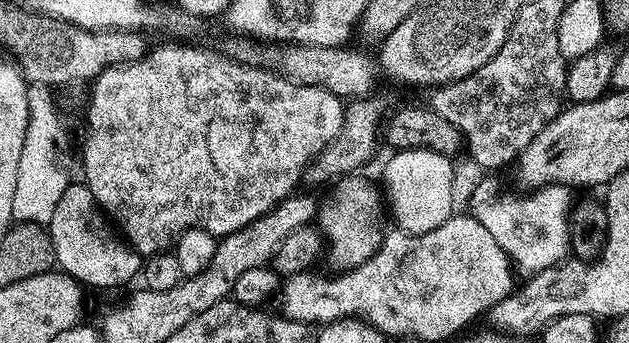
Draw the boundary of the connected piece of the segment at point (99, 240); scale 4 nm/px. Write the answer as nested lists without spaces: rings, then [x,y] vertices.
[[[69,183],[58,206],[54,206],[54,218],[50,218],[46,227],[54,242],[57,265],[68,275],[79,280],[81,285],[88,287],[89,284],[92,288],[116,288],[119,284],[128,284],[135,276],[137,279],[141,275],[140,253],[113,231],[87,184]]]

